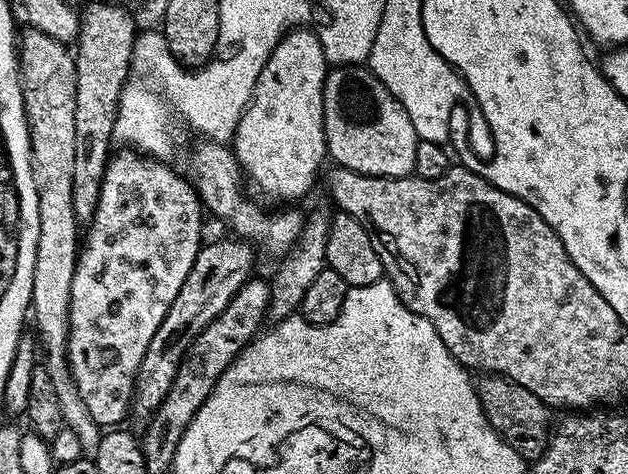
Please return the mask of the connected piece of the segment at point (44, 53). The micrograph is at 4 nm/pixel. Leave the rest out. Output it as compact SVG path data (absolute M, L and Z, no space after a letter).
M27 28L24 34L22 31L17 45L19 74L23 77L23 103L27 113L27 126L31 130L31 167L39 201L37 260L33 264L33 292L31 293L33 318L35 314L35 322L39 325L37 334L41 339L42 349L47 349L45 369L49 372L49 378L53 380L53 388L57 391L63 425L66 429L75 431L84 451L91 452L99 443L101 427L95 423L93 416L89 416L89 408L85 408L85 400L81 400L81 392L77 392L75 377L71 375L71 369L67 367L67 317L71 303L73 272L81 249L81 223L74 214L73 208L74 102L77 100L75 59L72 51L64 43L34 28Z

